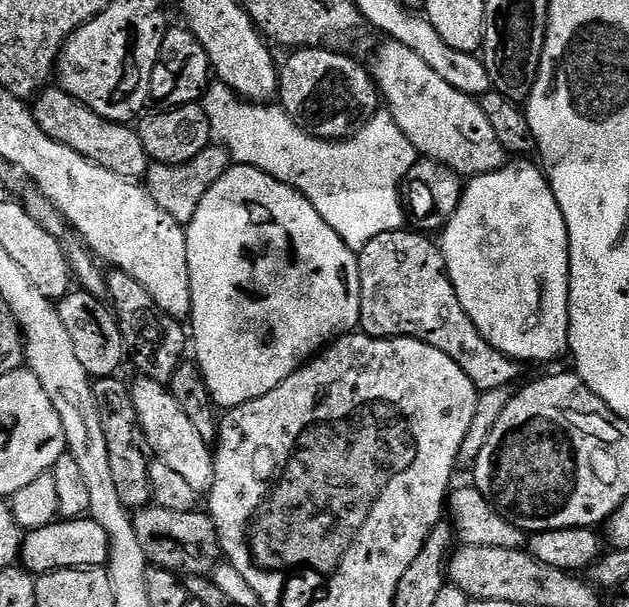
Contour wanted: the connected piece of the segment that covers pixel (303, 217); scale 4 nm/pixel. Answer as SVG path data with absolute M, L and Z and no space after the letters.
M231 165L220 177L220 181L216 181L216 185L212 185L204 193L204 201L200 201L200 209L196 209L196 217L192 217L192 221L186 227L186 240L188 241L188 273L190 274L190 285L192 287L192 299L190 305L190 317L188 320L189 330L192 332L192 351L194 347L193 358L198 364L198 368L202 370L202 379L206 382L206 388L210 391L210 397L214 400L219 408L229 409L231 407L239 407L248 401L256 401L256 397L264 397L264 393L272 393L272 389L276 389L276 385L280 385L288 377L292 377L292 373L296 373L302 368L304 363L309 363L319 351L323 350L327 345L334 342L335 339L351 334L360 324L360 273L358 272L358 256L346 242L331 232L328 221L324 221L324 217L320 217L320 213L316 213L312 209L310 203L296 189L292 189L288 185L284 185L280 181L276 181L276 177L272 177L268 173L264 173L255 167L244 167L241 165Z

